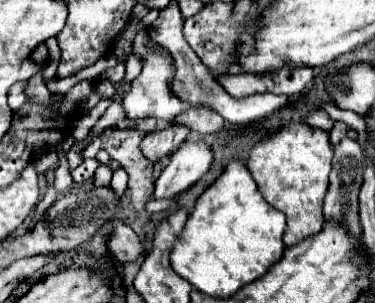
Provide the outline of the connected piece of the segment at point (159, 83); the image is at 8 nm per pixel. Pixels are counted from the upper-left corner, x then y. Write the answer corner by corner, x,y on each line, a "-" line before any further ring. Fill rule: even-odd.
139,31
135,35
135,41
133,41
133,51
139,53
143,57
143,69
139,73
137,79
133,79
131,83
131,91
125,95
123,99
123,111
125,111
125,117
129,121
141,121
141,119
161,119
161,121
167,121
167,123
173,123
175,117
179,117
181,113
185,113
191,105
189,103
183,103
179,97
173,95
171,91
171,79
175,75
175,65
171,61
171,57
165,53
165,51
153,51
149,49
149,39
145,37
145,31

